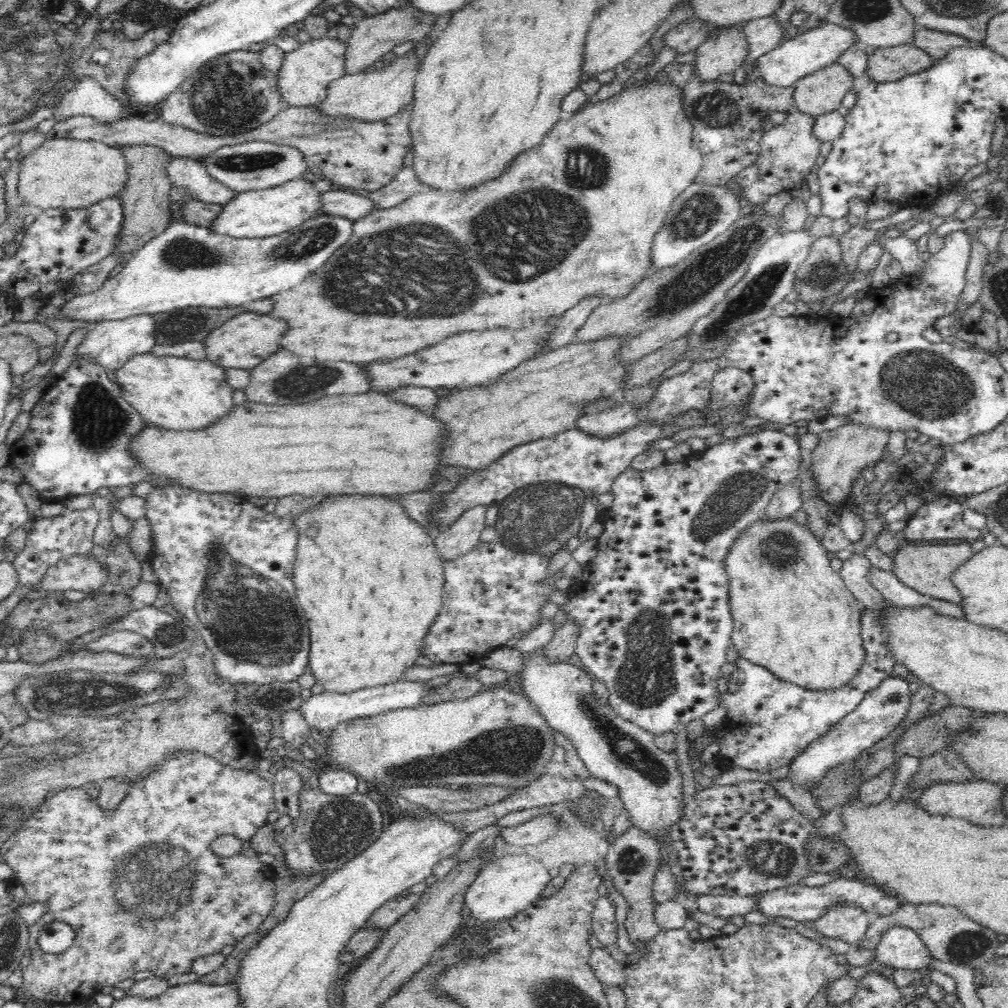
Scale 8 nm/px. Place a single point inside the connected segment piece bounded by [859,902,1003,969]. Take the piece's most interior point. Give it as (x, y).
(949, 934)

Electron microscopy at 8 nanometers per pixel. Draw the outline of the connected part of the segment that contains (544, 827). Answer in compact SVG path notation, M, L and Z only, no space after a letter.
M550 815L534 817L528 822L504 827L500 831L500 838L512 846L537 845L553 835L558 830L558 823Z

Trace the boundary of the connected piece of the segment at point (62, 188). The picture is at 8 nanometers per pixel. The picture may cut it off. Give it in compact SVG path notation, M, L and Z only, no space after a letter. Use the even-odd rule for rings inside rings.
M68 138L46 140L22 160L18 193L26 205L49 209L88 208L108 198L118 198L128 180L128 165L121 146Z

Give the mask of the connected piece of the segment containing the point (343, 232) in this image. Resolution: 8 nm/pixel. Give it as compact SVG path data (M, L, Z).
M322 214L306 220L295 229L264 238L234 238L216 234L208 227L184 221L172 221L168 228L141 246L125 264L104 283L100 290L74 296L63 307L70 320L100 322L123 318L155 315L184 307L208 306L224 308L246 306L249 302L276 295L294 288L314 270L325 266L328 258L344 246L354 232L354 221L348 218Z

